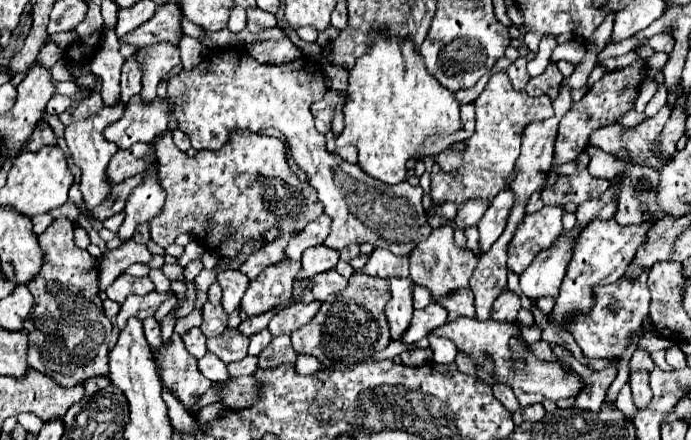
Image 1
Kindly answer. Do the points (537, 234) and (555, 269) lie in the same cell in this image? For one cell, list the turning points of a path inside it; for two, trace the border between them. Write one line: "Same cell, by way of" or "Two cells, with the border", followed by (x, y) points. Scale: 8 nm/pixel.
Two cells, with the border (520, 276), (521, 273), (525, 272), (525, 269), (529, 268), (533, 259), (543, 249), (550, 248), (557, 240), (557, 237), (561, 236), (564, 229)

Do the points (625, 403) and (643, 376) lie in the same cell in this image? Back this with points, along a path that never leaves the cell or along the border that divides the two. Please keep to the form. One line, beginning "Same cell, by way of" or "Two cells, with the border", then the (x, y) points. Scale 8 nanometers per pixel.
Two cells, with the border (627, 384), (631, 385), (631, 395), (633, 395), (633, 401), (635, 401), (635, 405), (637, 406), (638, 410)

